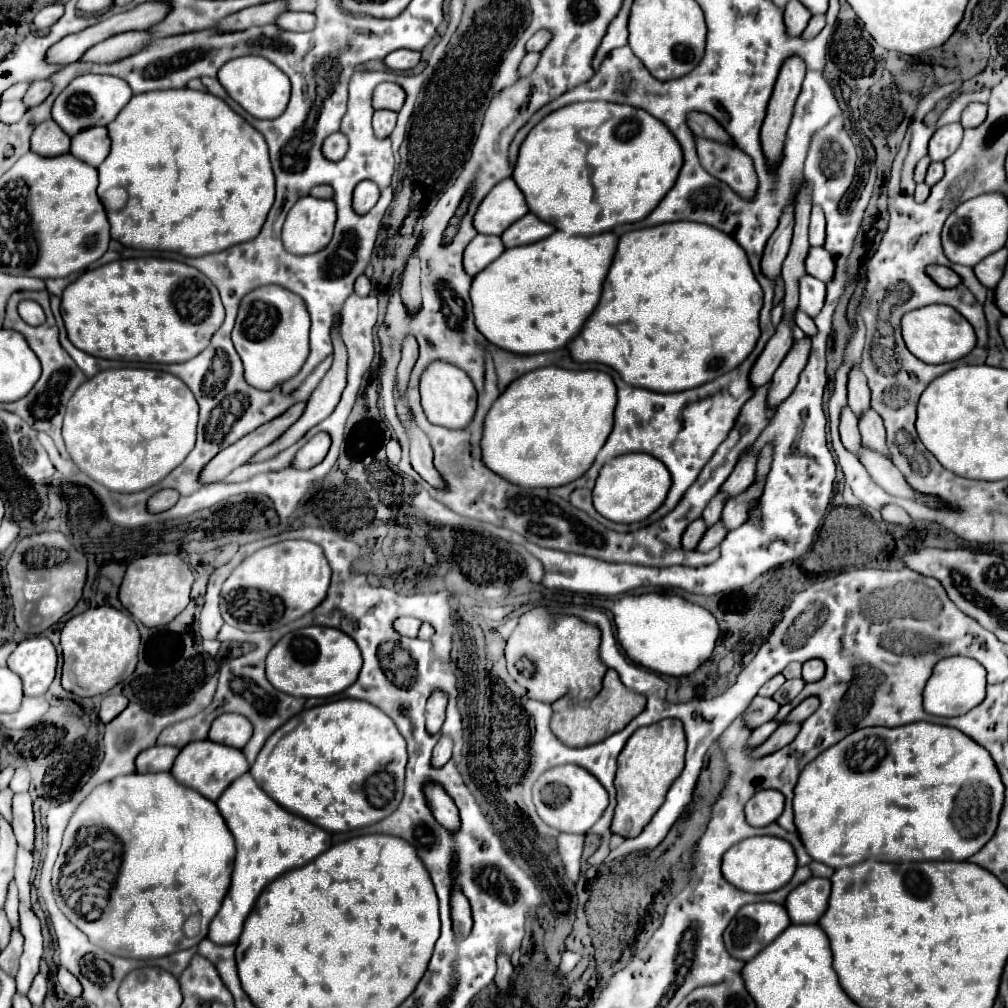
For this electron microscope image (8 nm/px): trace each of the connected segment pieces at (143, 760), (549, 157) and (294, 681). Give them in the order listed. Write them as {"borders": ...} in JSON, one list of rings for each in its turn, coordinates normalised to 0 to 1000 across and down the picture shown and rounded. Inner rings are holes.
{"borders":[[[[153,739],[149,743],[143,743],[135,751],[135,763],[137,763],[137,767],[169,765],[177,745],[179,745],[177,741],[169,741],[169,739]]],[[[581,100],[558,106],[540,116],[522,136],[510,168],[510,180],[522,195],[526,211],[565,233],[591,233],[611,223],[637,219],[669,186],[679,162],[671,136],[645,112],[627,104]]],[[[302,622],[282,630],[266,648],[264,672],[280,688],[290,691],[327,691],[345,684],[359,664],[359,652],[351,636],[329,622]]]]}

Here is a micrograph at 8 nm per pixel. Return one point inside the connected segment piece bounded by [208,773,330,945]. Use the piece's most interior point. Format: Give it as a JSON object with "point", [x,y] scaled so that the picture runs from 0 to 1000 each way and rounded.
{"point":[267,834]}

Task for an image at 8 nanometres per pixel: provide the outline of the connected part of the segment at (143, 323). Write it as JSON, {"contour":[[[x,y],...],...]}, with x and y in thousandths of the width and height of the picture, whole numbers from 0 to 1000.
{"contour":[[[139,255],[117,257],[83,269],[62,291],[62,314],[69,338],[93,354],[135,360],[183,360],[208,342],[210,332],[222,318],[222,305],[216,287],[196,267],[169,257]]]}

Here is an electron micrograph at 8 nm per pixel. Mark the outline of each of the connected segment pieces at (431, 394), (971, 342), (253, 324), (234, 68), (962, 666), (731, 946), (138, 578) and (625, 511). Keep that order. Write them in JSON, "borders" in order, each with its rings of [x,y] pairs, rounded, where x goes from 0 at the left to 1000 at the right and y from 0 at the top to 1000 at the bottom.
{"borders":[[[[431,358],[425,362],[425,366],[419,370],[417,376],[417,392],[419,392],[419,404],[421,410],[425,414],[427,420],[442,424],[442,426],[462,426],[472,410],[472,386],[466,378],[466,374],[462,374],[462,370],[458,370],[458,366],[446,362],[446,360],[438,360],[438,358]]],[[[923,303],[895,314],[895,332],[903,350],[917,360],[940,360],[958,354],[968,344],[966,324],[942,303]]],[[[260,283],[238,299],[230,326],[232,344],[242,360],[242,374],[254,386],[270,386],[298,368],[306,354],[308,311],[294,291],[278,283]]],[[[246,55],[246,57],[234,57],[232,61],[226,61],[218,70],[216,78],[226,90],[226,94],[250,116],[254,118],[274,118],[284,110],[284,104],[288,100],[288,90],[290,82],[282,70],[278,70],[272,63],[256,57],[256,55]]],[[[960,652],[935,654],[917,682],[917,705],[933,711],[950,711],[972,699],[978,691],[978,664]]],[[[762,894],[744,896],[738,898],[720,920],[718,936],[726,949],[744,953],[782,918],[784,910],[778,898]]],[[[145,551],[131,557],[119,580],[119,598],[145,622],[161,622],[173,616],[188,598],[192,570],[179,551]]],[[[619,449],[601,457],[591,475],[587,495],[591,507],[611,519],[631,519],[647,511],[661,495],[667,473],[657,457],[641,449]]]]}

